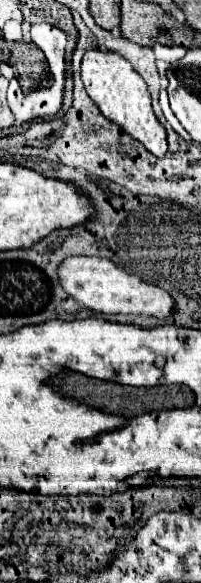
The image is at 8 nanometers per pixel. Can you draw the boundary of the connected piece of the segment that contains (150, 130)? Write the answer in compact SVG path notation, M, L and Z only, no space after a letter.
M88 49L82 57L82 81L86 87L86 93L92 97L92 101L98 105L102 115L116 125L120 125L128 135L138 139L152 155L164 157L166 155L166 129L156 119L152 105L150 105L150 93L146 89L144 79L134 71L134 67L120 57L120 53L102 51L102 49Z

